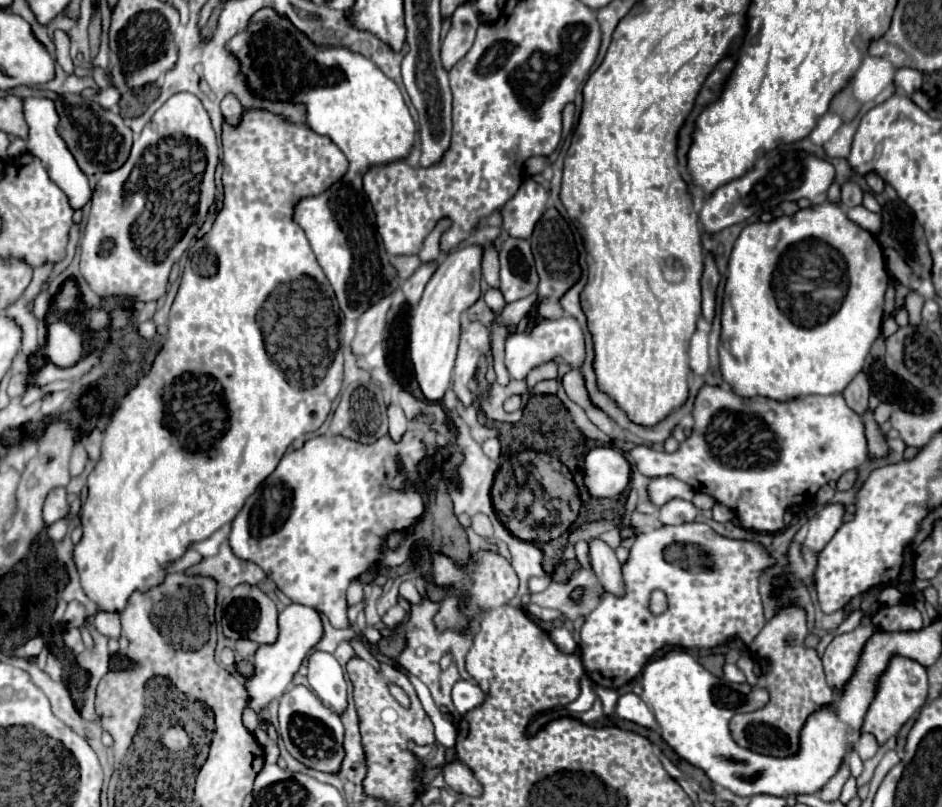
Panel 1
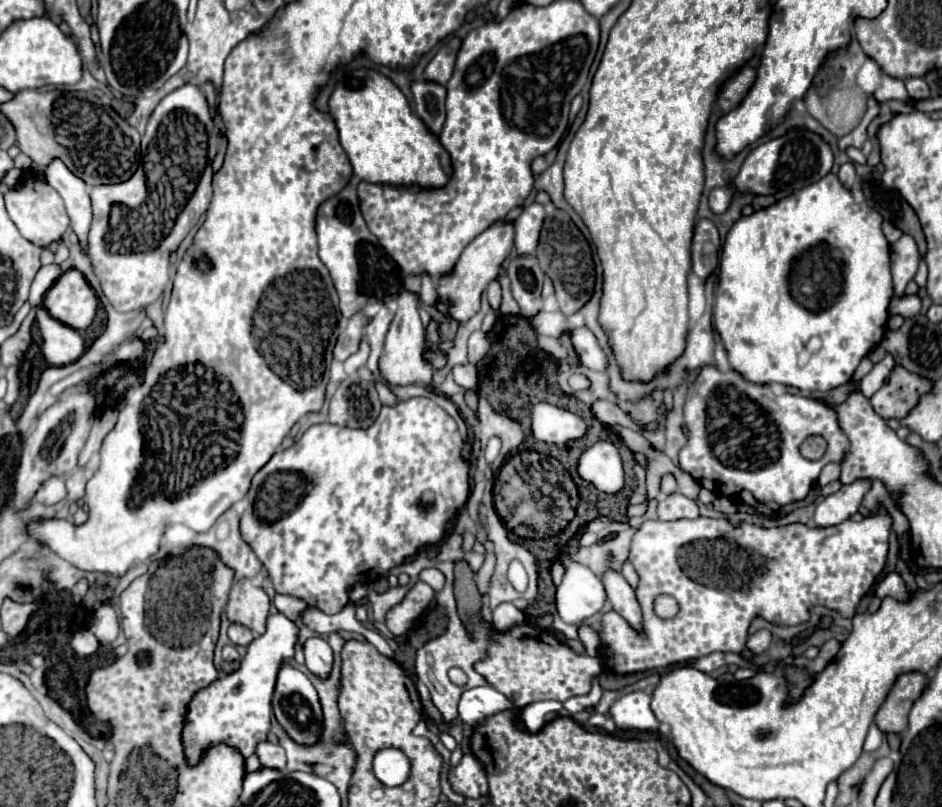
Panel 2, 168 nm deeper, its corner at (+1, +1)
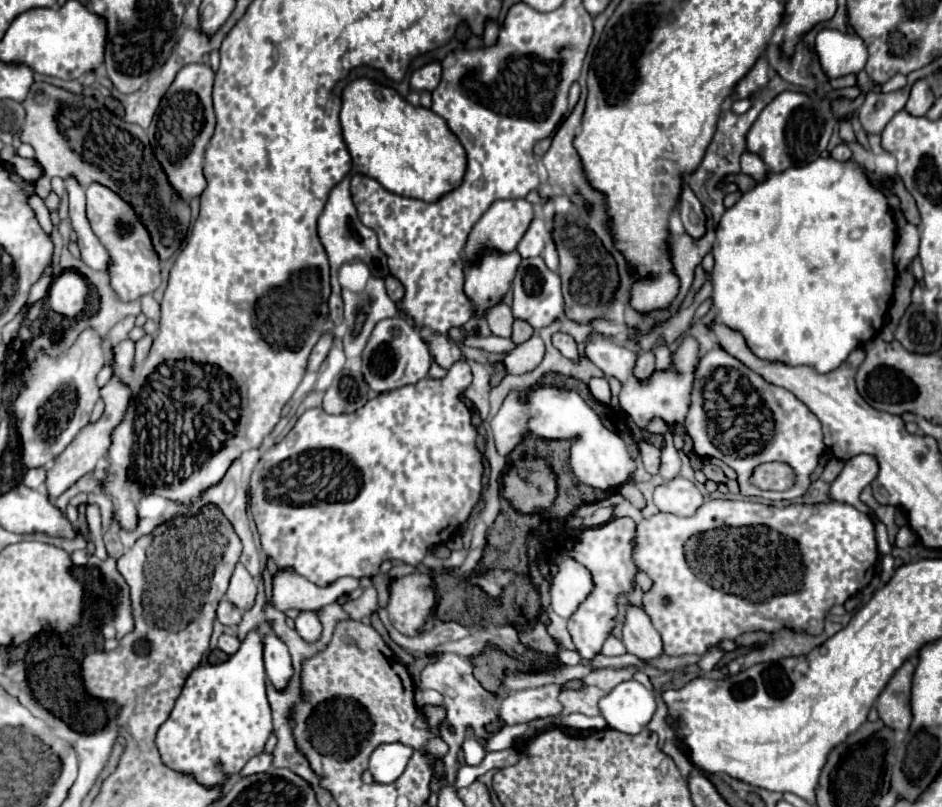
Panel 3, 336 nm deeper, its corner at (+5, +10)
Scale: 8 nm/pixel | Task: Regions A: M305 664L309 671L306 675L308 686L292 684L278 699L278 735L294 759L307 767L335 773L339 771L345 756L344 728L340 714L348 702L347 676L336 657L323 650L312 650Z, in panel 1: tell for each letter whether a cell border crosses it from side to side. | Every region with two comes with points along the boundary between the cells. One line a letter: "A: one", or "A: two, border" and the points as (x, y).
A: two, border (308, 686), (326, 706), (339, 714)

